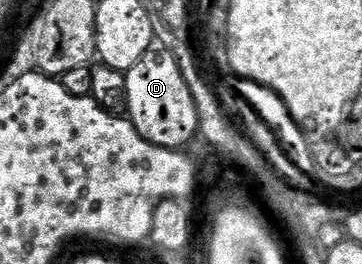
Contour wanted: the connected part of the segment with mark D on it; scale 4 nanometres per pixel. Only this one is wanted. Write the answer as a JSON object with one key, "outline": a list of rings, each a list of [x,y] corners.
{"outline":[[[161,48],[148,50],[134,68],[125,73],[127,117],[147,142],[181,149],[197,135],[197,107],[190,88],[172,54]]]}

